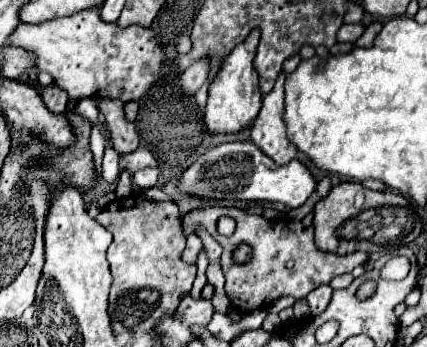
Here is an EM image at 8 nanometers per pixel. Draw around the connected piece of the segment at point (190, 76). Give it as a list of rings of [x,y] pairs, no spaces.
[[[197,59],[197,63],[193,63],[179,79],[179,87],[193,95],[209,77],[209,59]]]

